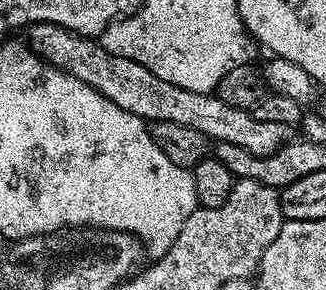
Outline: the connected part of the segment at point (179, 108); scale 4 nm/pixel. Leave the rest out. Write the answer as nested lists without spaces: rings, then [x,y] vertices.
[[[38,21],[25,30],[24,36],[25,44],[37,57],[41,57],[54,68],[62,69],[65,73],[94,86],[98,93],[116,103],[116,107],[127,109],[129,113],[147,123],[180,123],[184,127],[200,131],[211,142],[236,143],[236,147],[244,147],[244,151],[252,151],[254,155],[261,157],[270,157],[281,145],[291,140],[291,126],[258,121],[251,110],[228,107],[228,103],[224,103],[224,99],[214,93],[197,93],[176,83],[168,83],[160,79],[160,75],[152,75],[148,67],[110,53],[101,48],[97,40],[69,33],[59,25]]]

